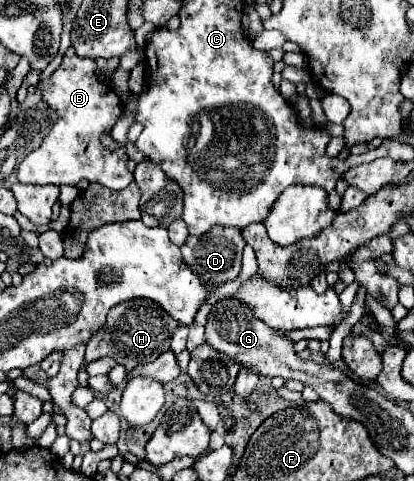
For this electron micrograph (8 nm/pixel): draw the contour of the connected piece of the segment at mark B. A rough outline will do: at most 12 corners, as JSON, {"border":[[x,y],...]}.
{"border":[[73,48],[41,82],[57,122],[19,168],[21,184],[133,174],[101,146],[121,100]]}

